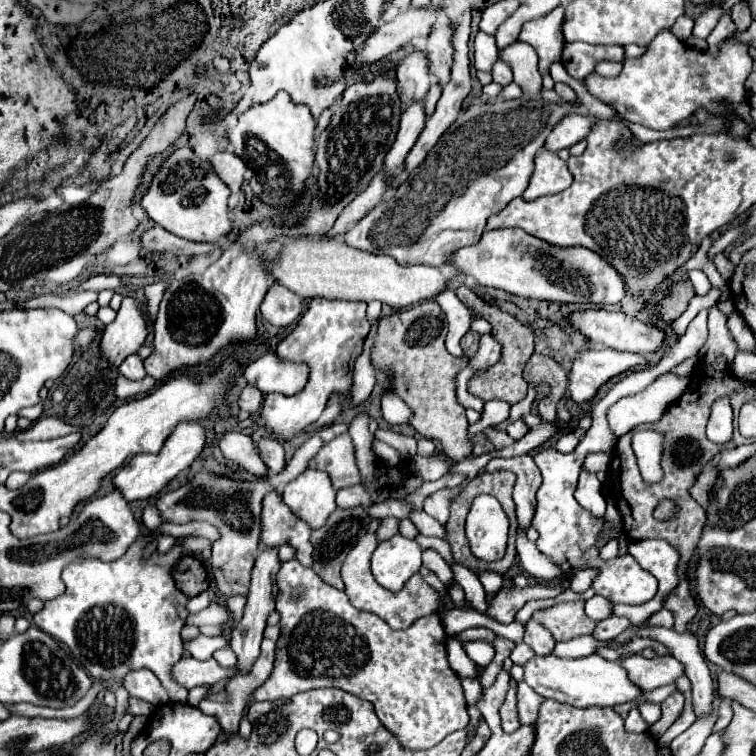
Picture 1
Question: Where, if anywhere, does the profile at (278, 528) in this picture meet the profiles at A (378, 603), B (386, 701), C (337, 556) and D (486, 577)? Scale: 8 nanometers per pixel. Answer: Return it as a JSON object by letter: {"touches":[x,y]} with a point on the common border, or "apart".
{"A":"apart","B":{"touches":[301,562]},"C":{"touches":[312,548]},"D":"apart"}

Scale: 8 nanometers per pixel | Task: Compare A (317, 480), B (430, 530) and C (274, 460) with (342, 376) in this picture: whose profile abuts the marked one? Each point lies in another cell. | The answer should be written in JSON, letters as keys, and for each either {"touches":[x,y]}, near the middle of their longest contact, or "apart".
{"A":"apart","B":"apart","C":{"touches":[275,440]}}

